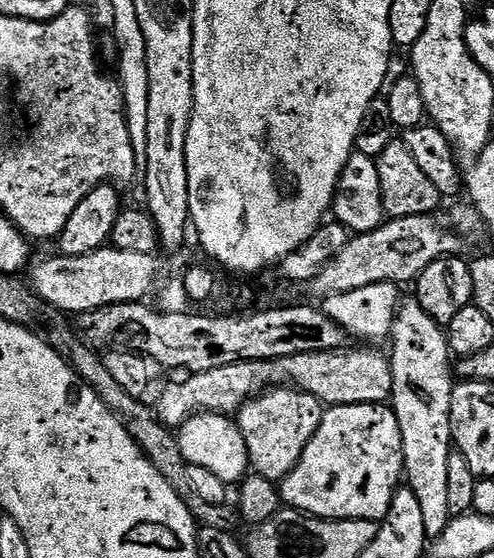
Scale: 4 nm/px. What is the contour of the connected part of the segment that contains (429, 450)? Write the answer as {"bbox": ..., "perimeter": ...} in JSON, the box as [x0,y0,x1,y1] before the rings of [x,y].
{"bbox":[388,300,455,540],"perimeter":[[[414,300],[399,309],[394,319],[393,338],[394,351],[388,354],[394,377],[392,409],[402,433],[404,474],[408,482],[410,478],[409,489],[424,512],[427,539],[438,540],[452,521],[449,506],[450,406],[454,403],[455,387],[450,382],[452,351],[447,331]]]}

